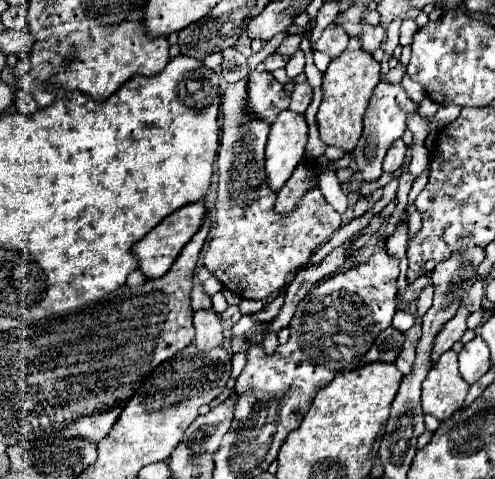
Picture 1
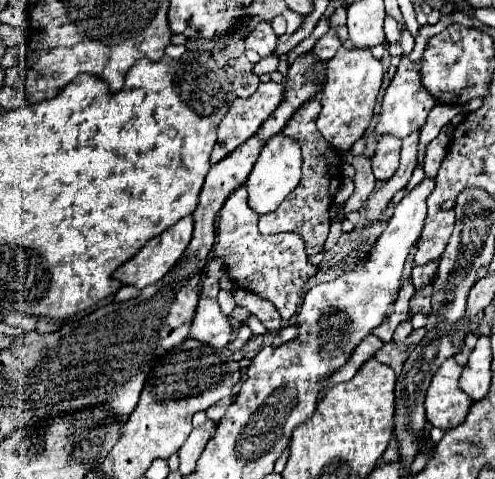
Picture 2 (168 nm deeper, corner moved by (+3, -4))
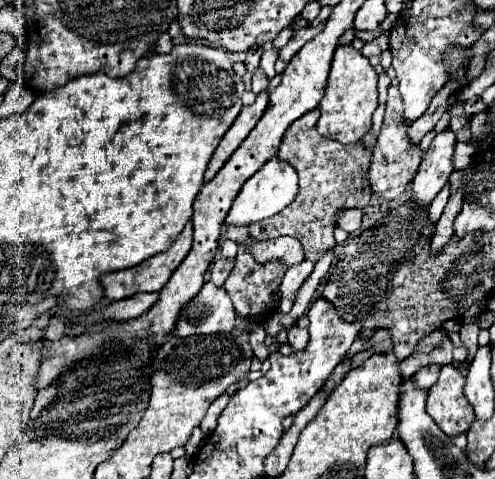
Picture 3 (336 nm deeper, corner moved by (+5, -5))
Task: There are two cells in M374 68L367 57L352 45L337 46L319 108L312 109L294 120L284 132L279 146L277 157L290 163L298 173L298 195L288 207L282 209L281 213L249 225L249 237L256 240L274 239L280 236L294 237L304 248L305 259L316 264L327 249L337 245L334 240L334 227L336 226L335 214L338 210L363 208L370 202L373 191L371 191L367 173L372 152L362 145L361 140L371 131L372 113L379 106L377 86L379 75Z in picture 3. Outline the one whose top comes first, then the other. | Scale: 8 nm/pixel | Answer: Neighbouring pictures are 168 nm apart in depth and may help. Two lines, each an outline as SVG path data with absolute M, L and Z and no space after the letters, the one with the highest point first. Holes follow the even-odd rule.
M352 45L337 46L331 62L324 95L319 104L320 117L316 123L318 133L326 139L342 144L361 142L371 131L372 113L378 105L378 73L367 57Z
M312 109L302 117L294 120L286 129L279 146L277 157L293 166L298 173L299 190L296 199L276 213L248 226L249 237L256 240L274 239L291 236L304 248L304 257L314 264L327 249L334 248L335 214L341 208L363 208L373 194L367 179L372 152L361 143L342 144L322 137L316 128L320 109Z

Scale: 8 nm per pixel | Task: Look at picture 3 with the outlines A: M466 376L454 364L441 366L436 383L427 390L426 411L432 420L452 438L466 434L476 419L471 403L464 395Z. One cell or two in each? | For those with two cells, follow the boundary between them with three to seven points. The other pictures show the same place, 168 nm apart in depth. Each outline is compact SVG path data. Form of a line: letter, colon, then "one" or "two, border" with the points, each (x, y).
A: one

